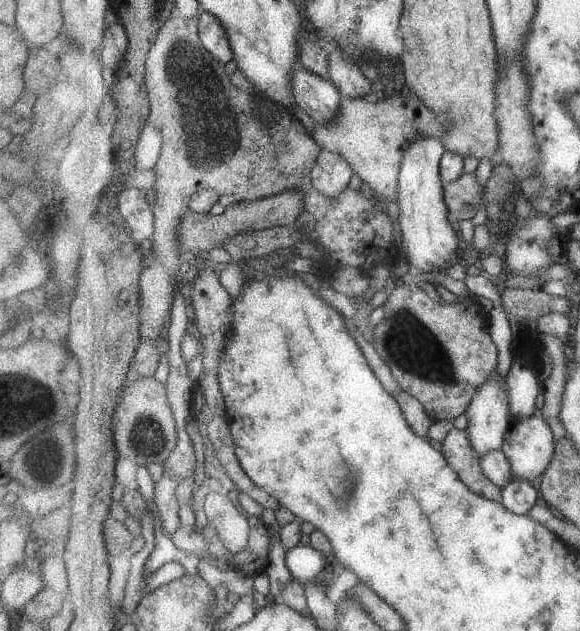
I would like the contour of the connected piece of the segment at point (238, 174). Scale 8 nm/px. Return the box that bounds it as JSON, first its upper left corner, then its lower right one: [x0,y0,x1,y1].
[141,16,324,340]

